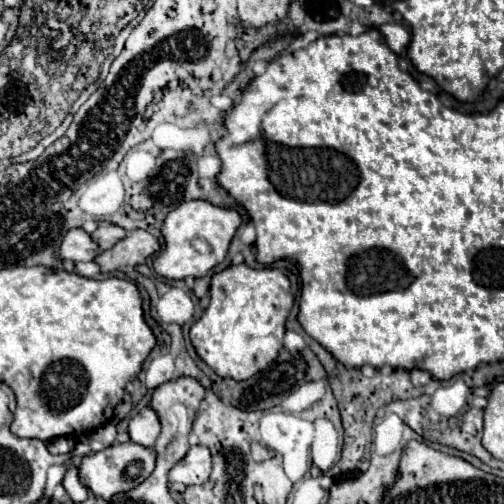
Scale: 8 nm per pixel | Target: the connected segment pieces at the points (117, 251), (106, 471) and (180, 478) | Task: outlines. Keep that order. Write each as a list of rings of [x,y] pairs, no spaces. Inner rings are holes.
[[[146,230],[128,232],[124,240],[120,240],[114,248],[98,254],[96,264],[102,272],[114,272],[122,266],[138,266],[144,264],[146,258],[154,256],[160,250],[160,242]]]
[[[128,440],[84,456],[80,464],[80,482],[86,488],[90,488],[96,496],[102,496],[104,500],[108,500],[118,492],[128,492],[138,484],[142,484],[152,474],[154,466],[156,466],[156,450],[144,448],[140,444],[132,444],[132,440]]]
[[[192,446],[190,452],[168,472],[172,482],[182,482],[186,486],[204,484],[212,472],[212,454],[206,446]]]

